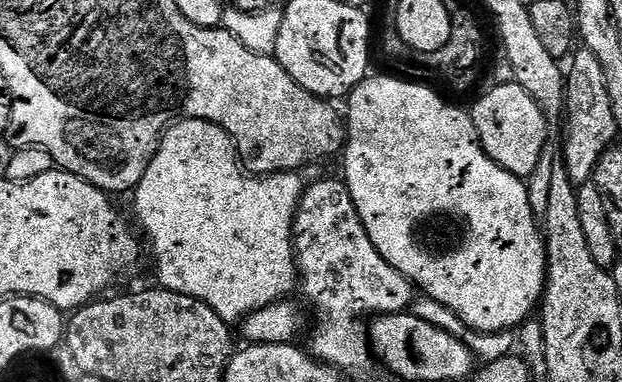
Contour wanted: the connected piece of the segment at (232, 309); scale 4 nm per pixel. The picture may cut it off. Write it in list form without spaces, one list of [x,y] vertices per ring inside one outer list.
[[[185,118],[172,122],[163,132],[163,140],[149,169],[145,169],[145,177],[141,177],[133,192],[139,223],[147,230],[155,250],[158,286],[165,291],[192,295],[229,325],[238,324],[265,305],[286,300],[290,296],[287,294],[297,287],[293,228],[295,210],[305,190],[305,183],[299,178],[289,171],[252,177],[239,158],[234,139],[216,123]]]

